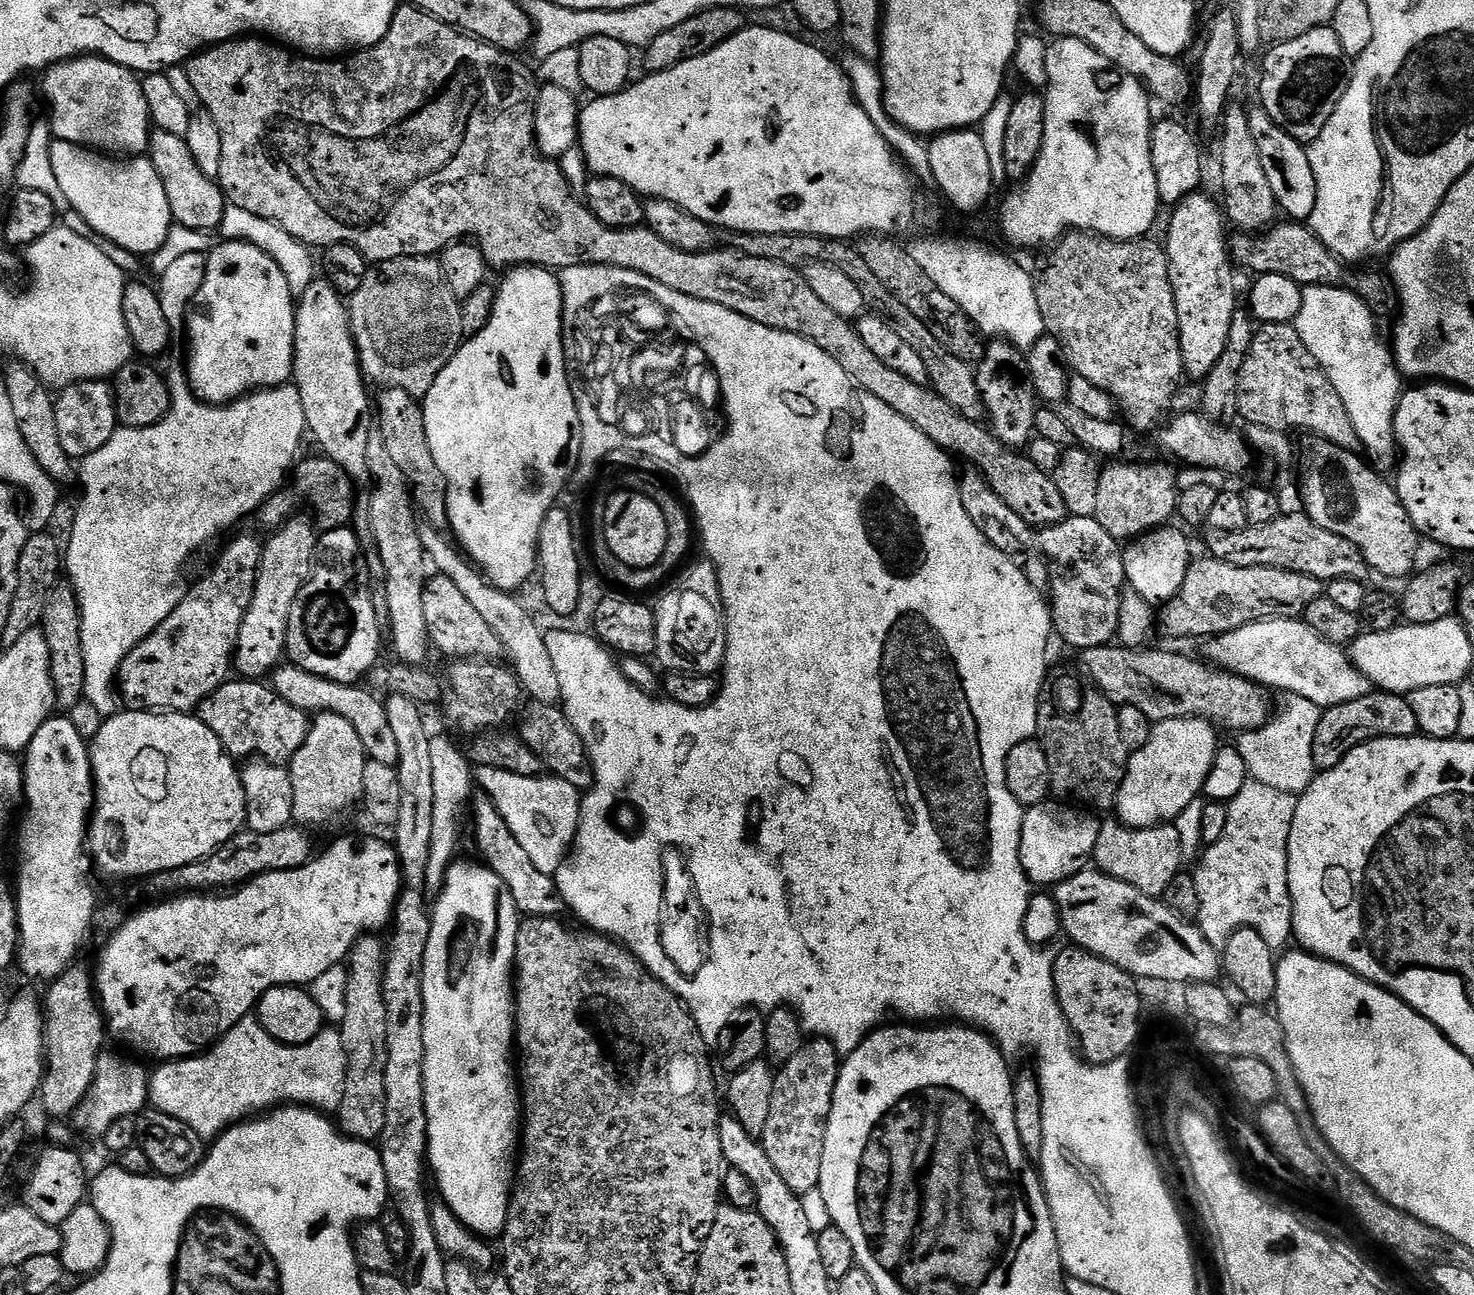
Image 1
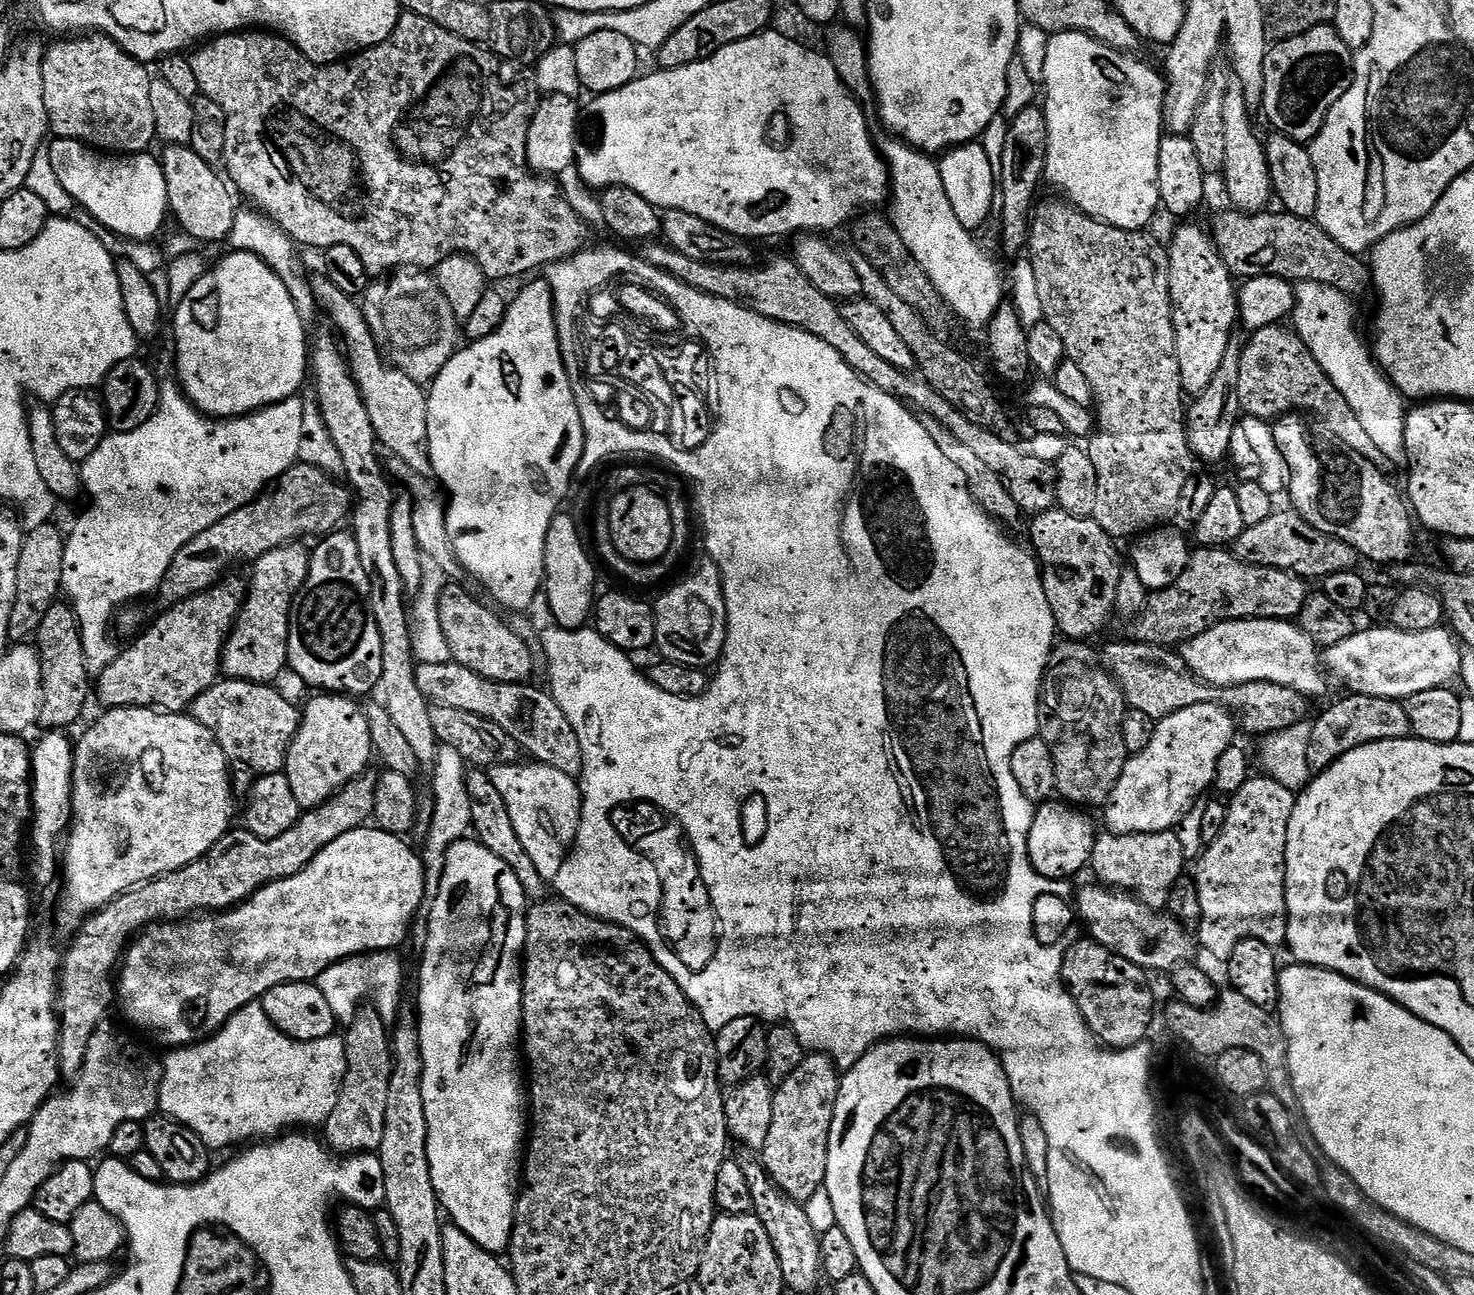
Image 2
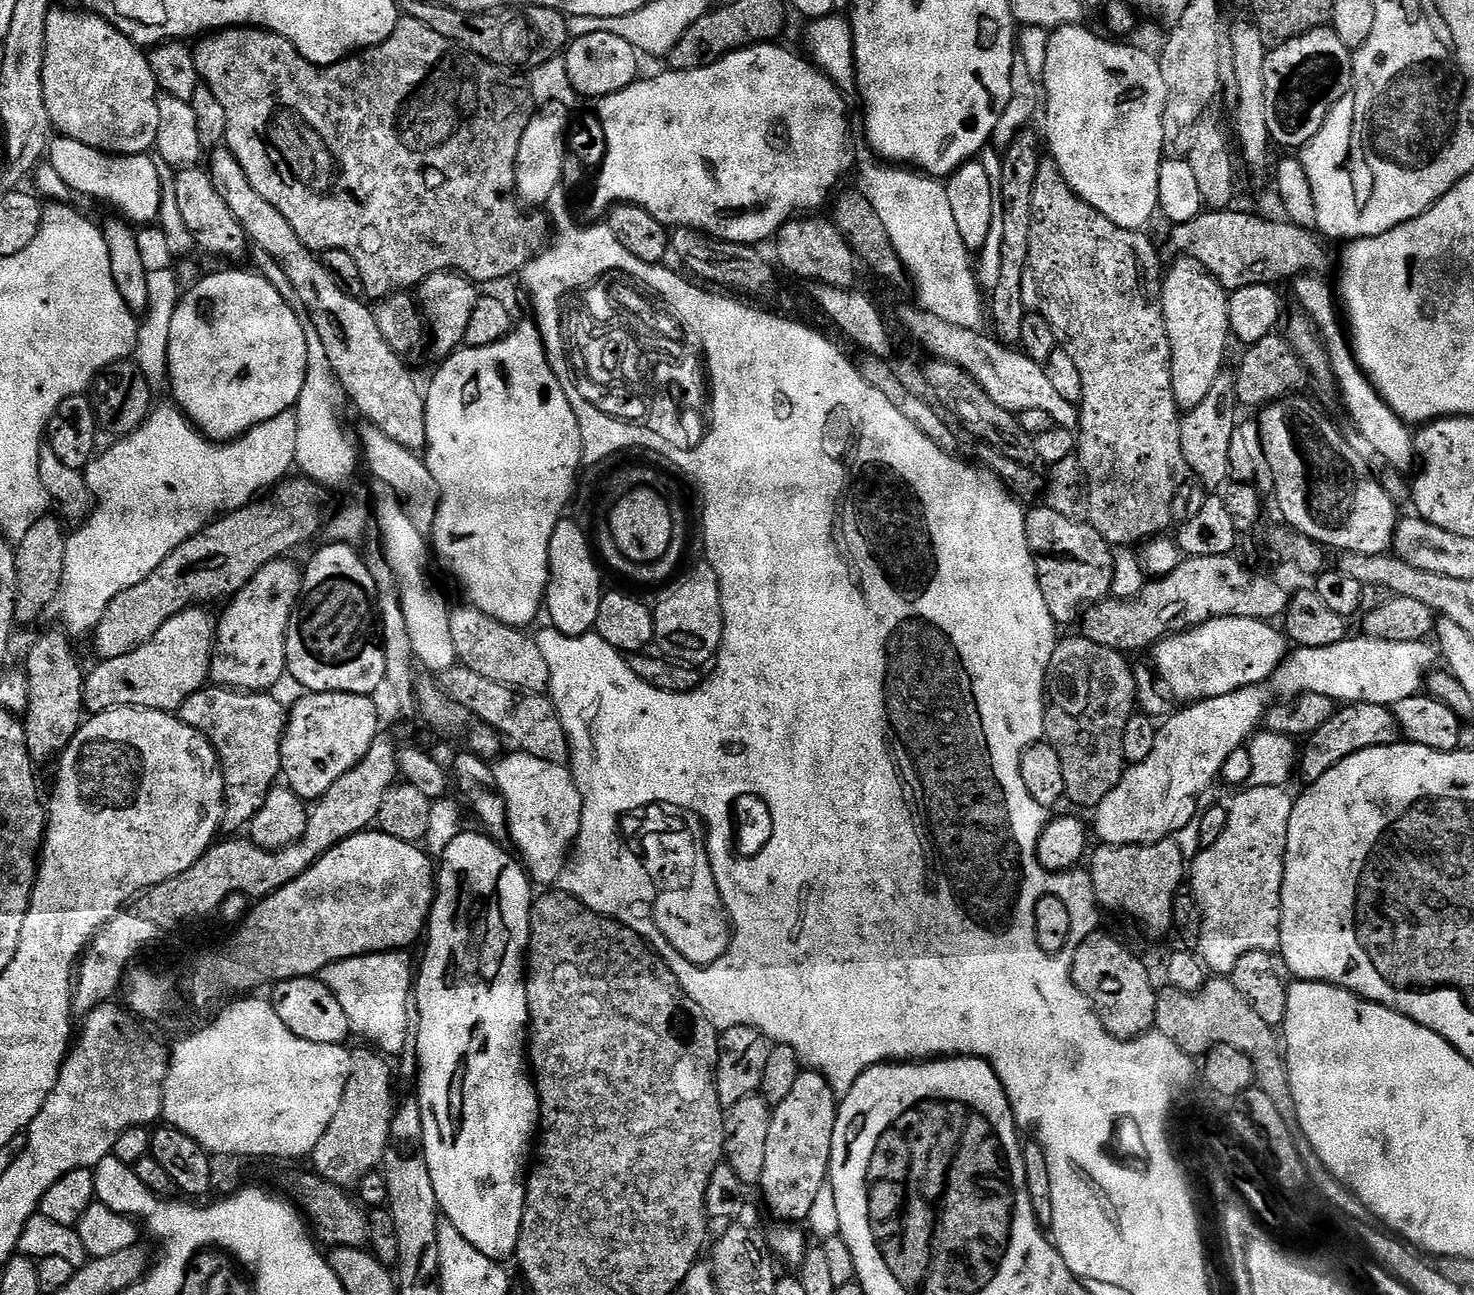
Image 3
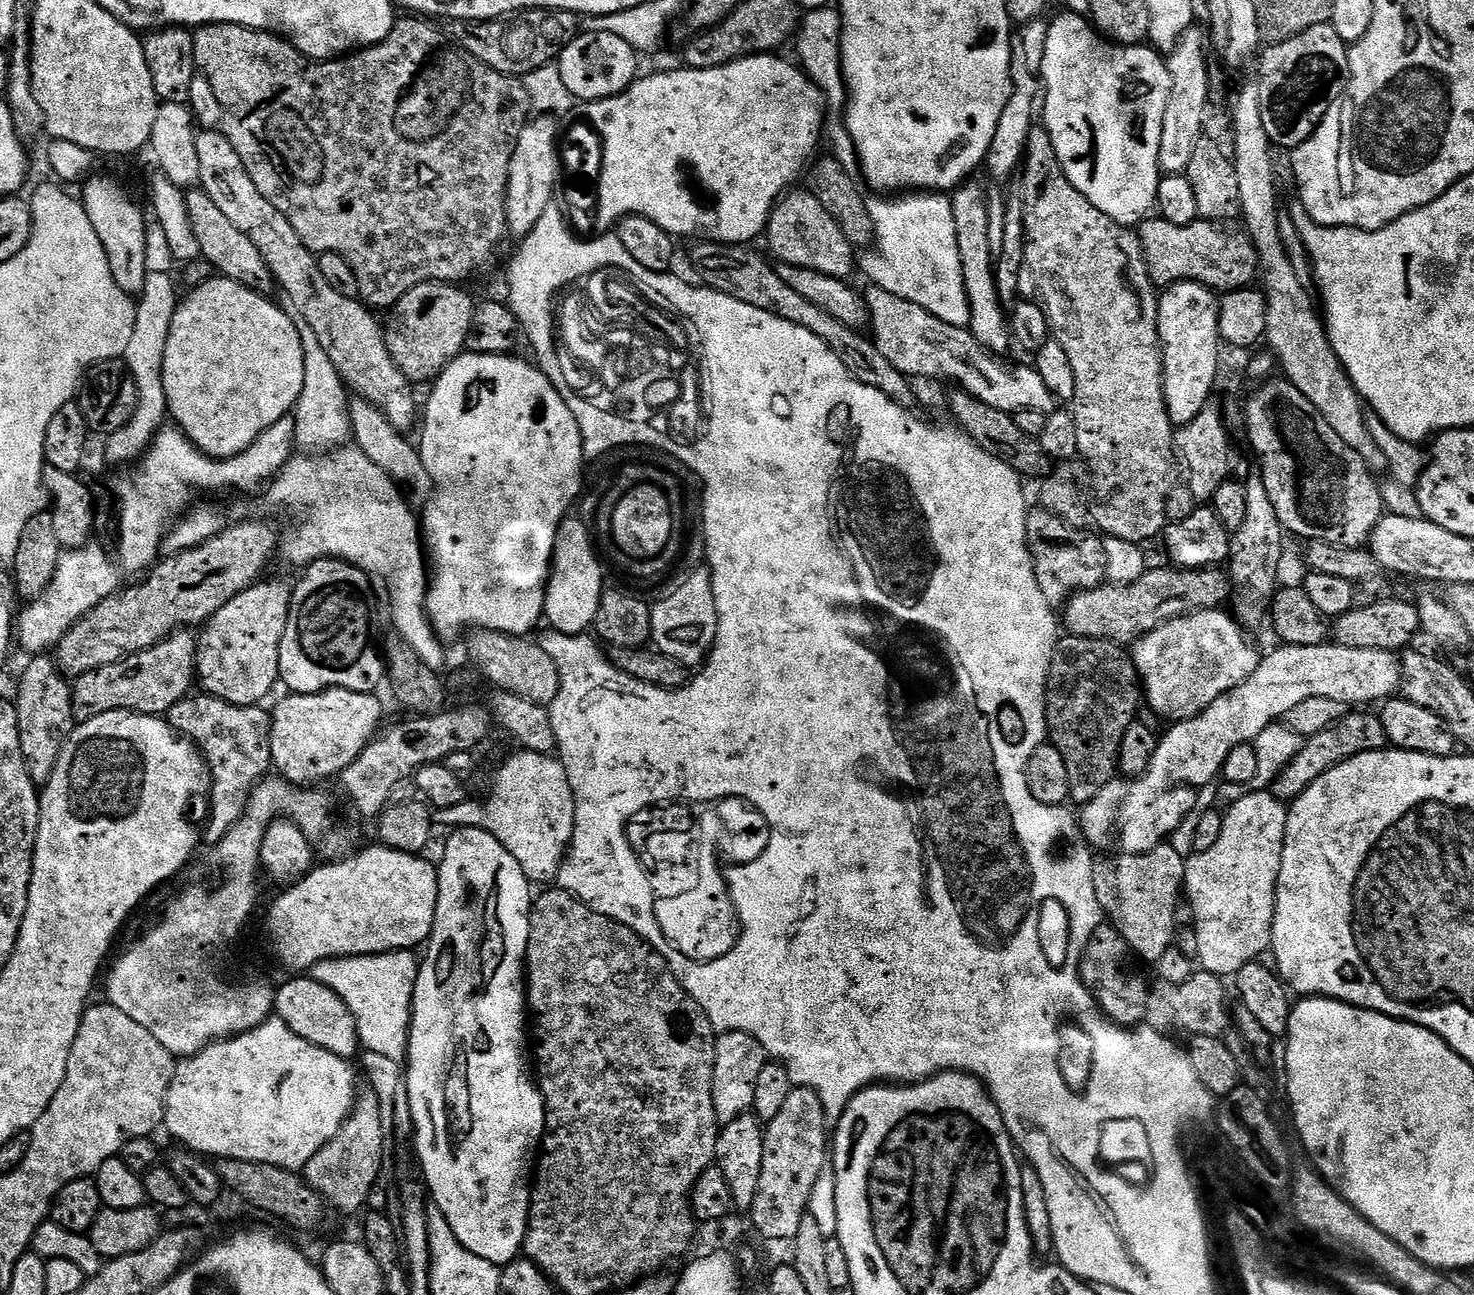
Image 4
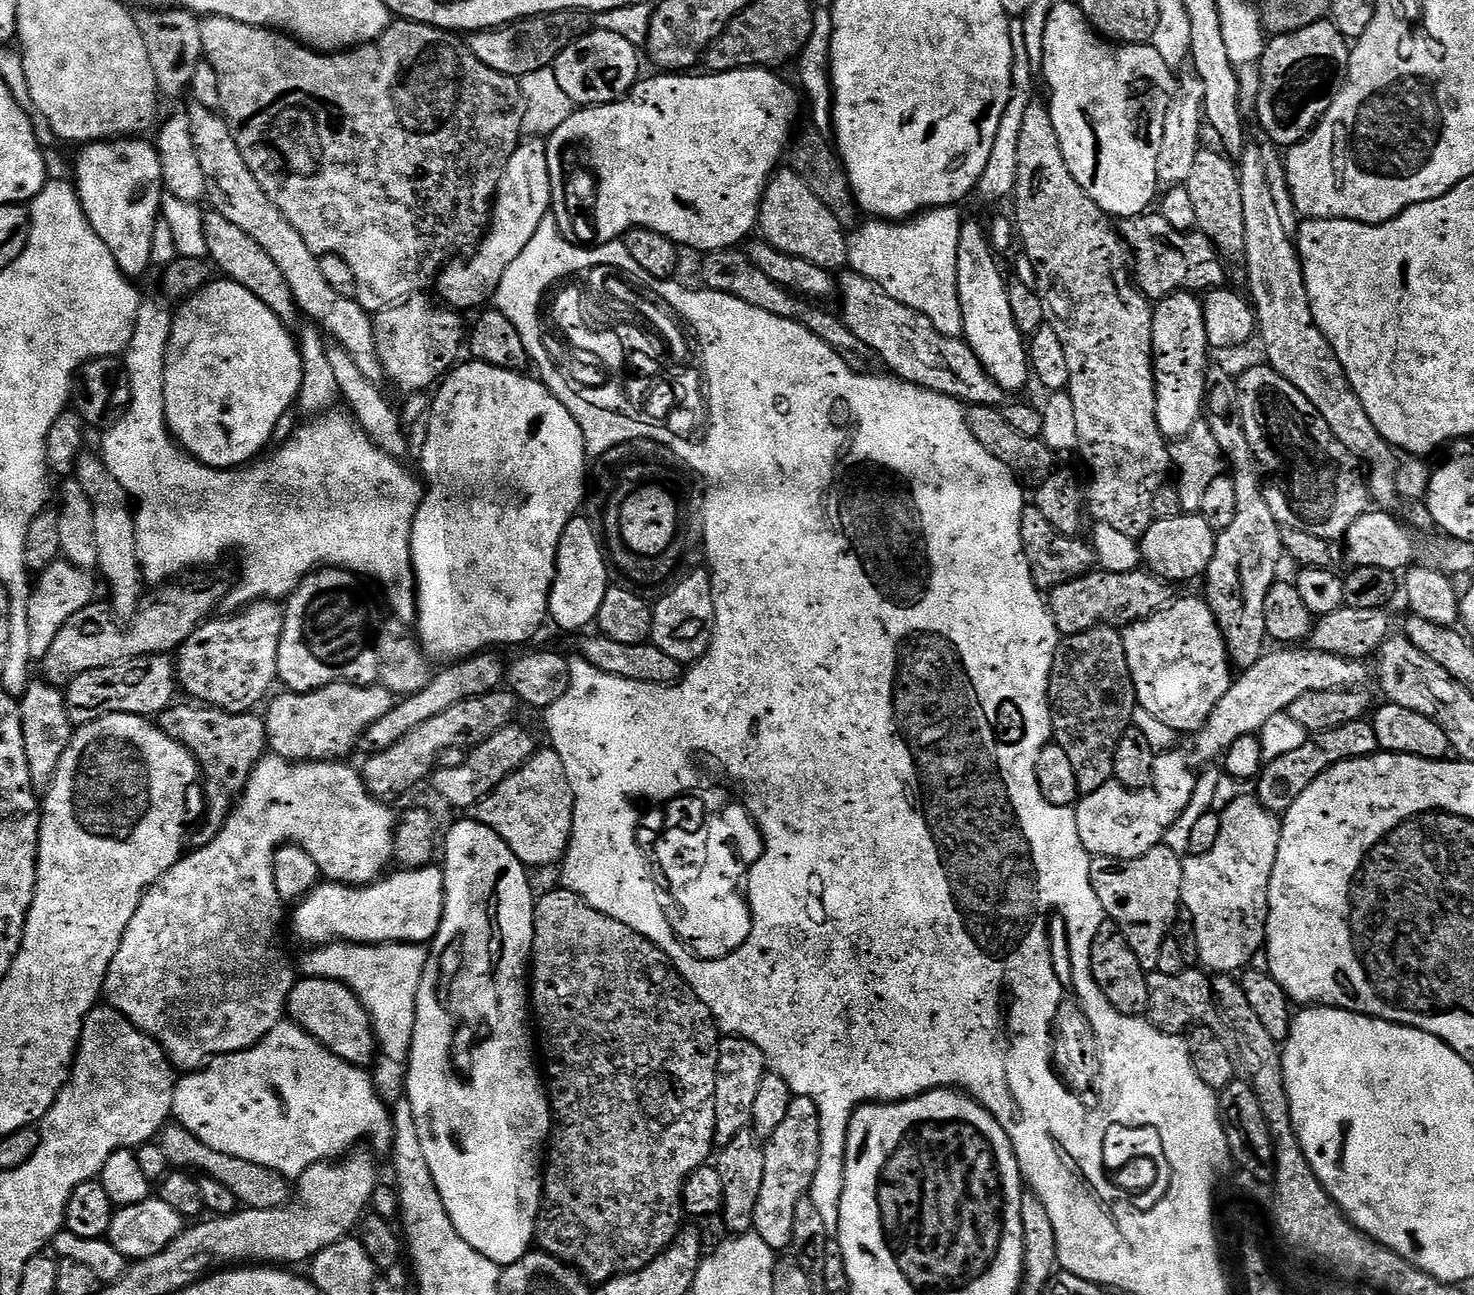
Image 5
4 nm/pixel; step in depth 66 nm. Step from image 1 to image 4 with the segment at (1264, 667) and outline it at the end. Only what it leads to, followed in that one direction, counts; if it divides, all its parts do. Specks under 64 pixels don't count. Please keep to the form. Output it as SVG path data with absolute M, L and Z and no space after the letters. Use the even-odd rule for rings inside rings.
M1205 608L1190 612L1187 616L1167 620L1162 626L1136 641L1131 645L1130 655L1140 676L1147 707L1155 712L1157 717L1164 719L1165 716L1168 722L1189 720L1202 714L1202 710L1206 710L1210 702L1222 698L1222 694L1234 690L1234 686L1246 682L1246 678L1250 678L1250 674L1258 670L1262 652L1248 641L1247 635L1249 636L1249 633L1237 624L1227 611Z

